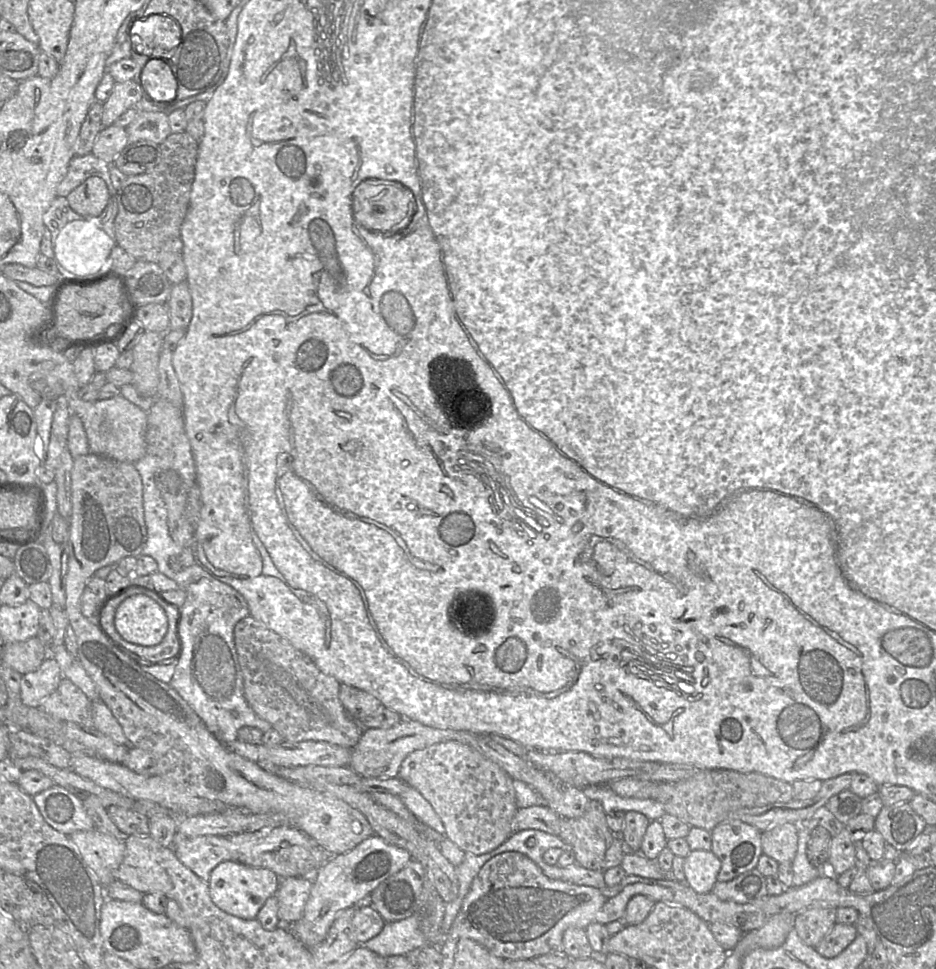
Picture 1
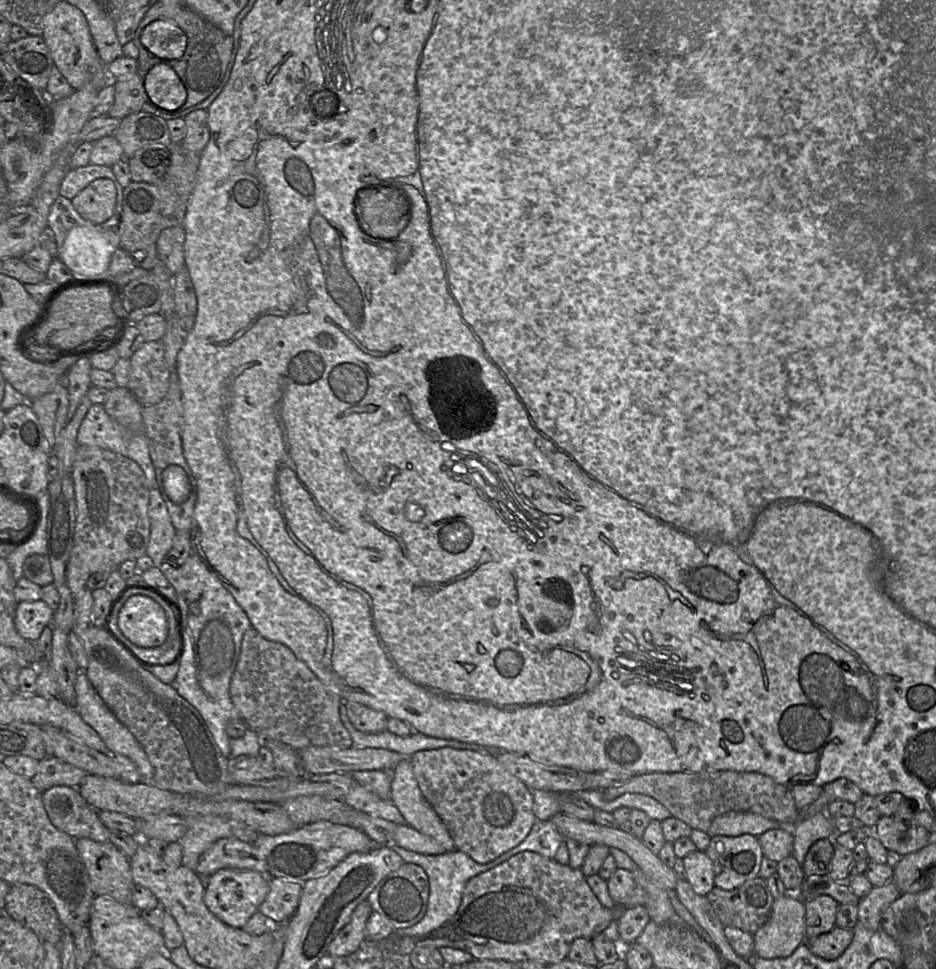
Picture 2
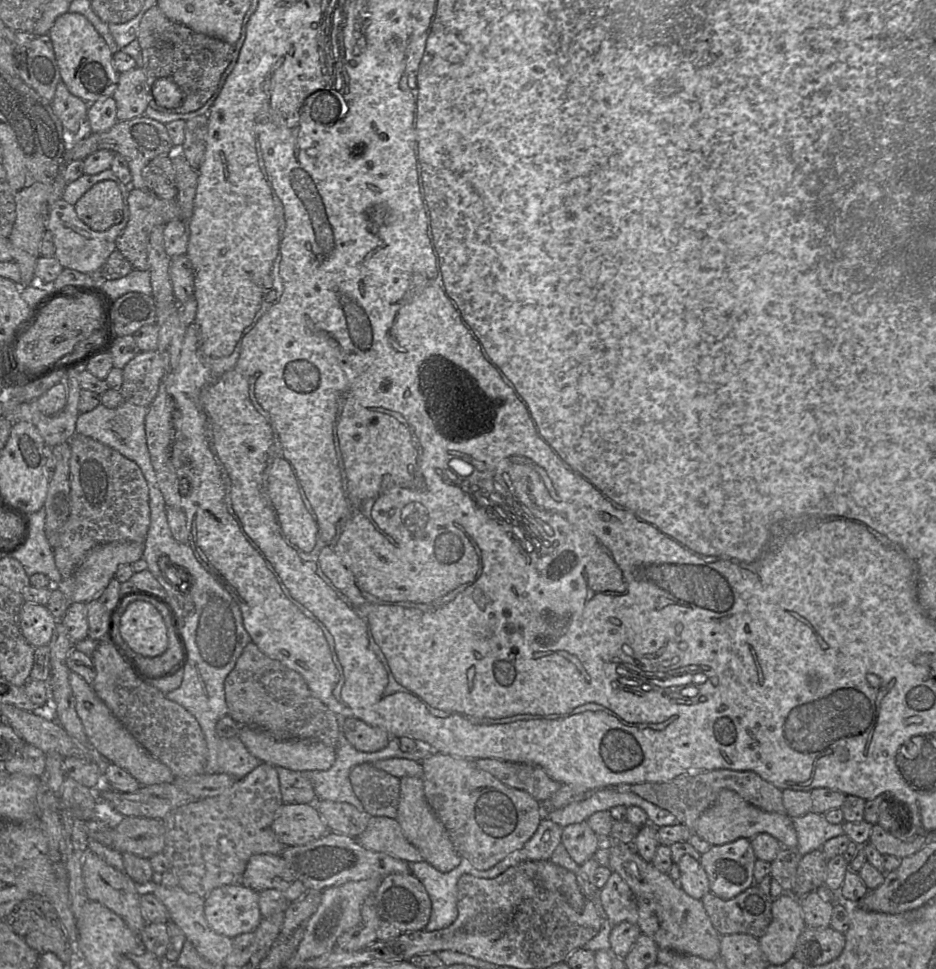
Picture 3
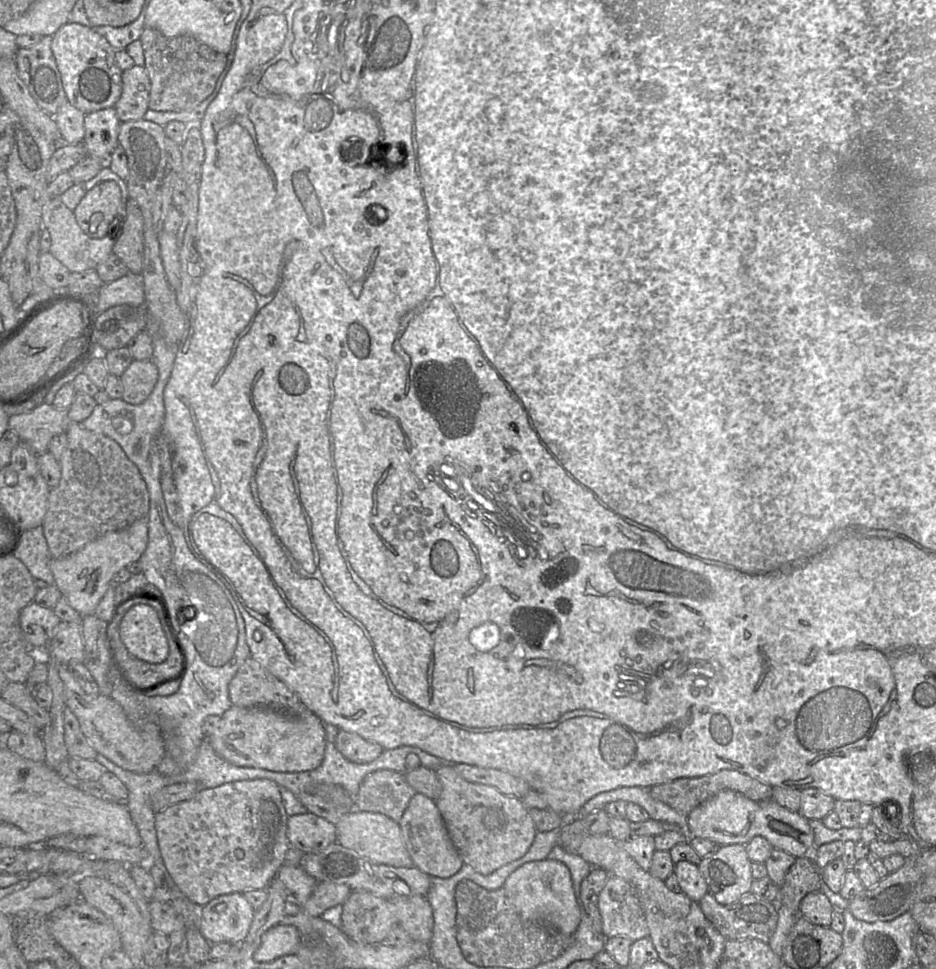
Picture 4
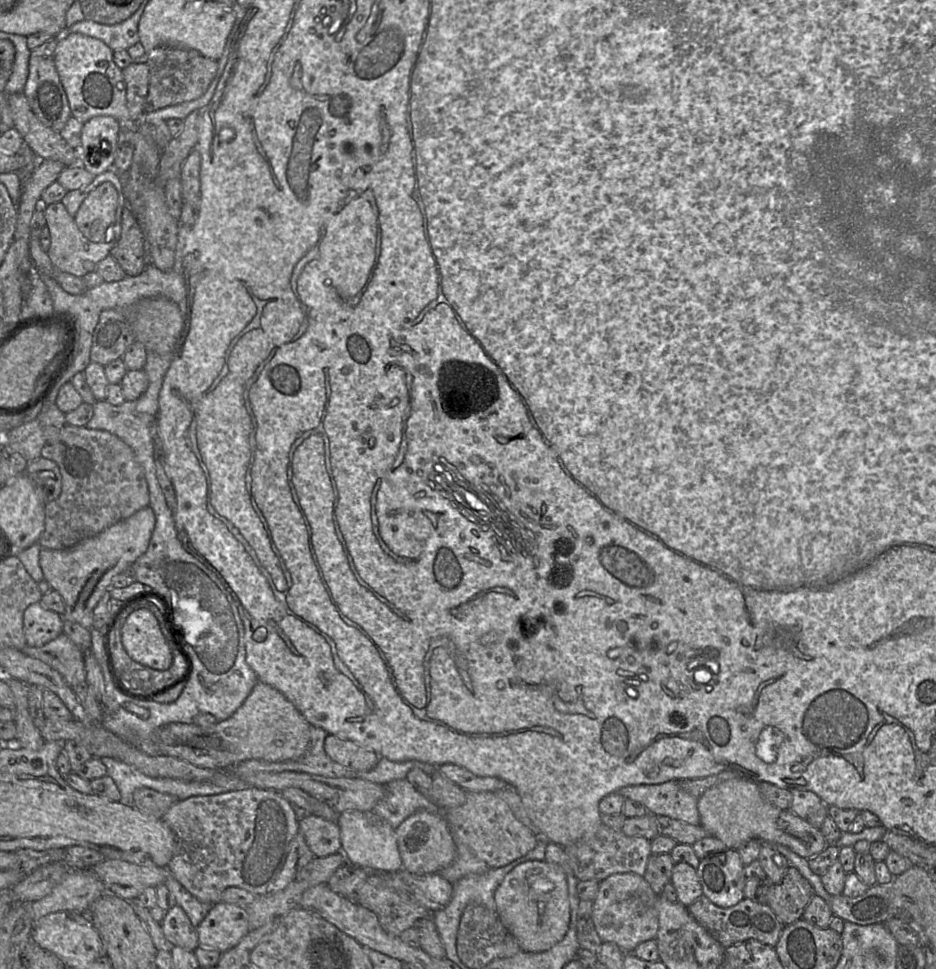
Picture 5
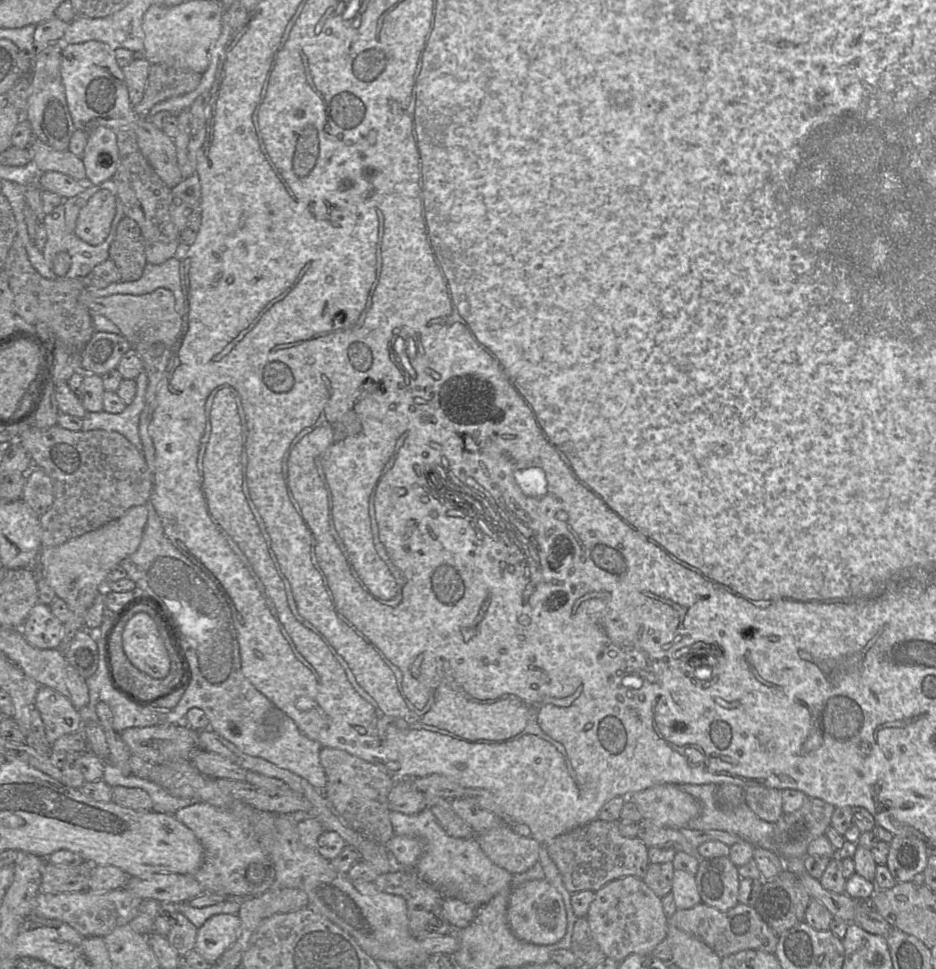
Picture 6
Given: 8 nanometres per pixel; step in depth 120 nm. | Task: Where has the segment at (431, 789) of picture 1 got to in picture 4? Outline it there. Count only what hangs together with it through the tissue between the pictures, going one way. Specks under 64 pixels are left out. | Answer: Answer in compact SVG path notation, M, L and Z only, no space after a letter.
M444 763L435 772L442 785L441 794L435 804L449 837L464 863L470 865L476 872L487 875L503 865L521 858L529 850L537 830L521 799L504 795L489 785L466 781L456 772L453 764Z

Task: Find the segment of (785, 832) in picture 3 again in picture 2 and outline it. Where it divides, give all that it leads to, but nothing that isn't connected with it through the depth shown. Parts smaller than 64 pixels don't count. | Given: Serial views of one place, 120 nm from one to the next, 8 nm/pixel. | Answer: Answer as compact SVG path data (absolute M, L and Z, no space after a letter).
M731 811L716 817L706 833L710 837L717 835L739 836L742 834L758 837L780 825L779 822L756 813Z

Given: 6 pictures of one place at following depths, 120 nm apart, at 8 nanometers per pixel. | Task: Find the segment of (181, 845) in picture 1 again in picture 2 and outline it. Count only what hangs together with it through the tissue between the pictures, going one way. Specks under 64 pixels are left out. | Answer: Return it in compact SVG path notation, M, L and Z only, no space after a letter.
M236 837L215 841L199 858L195 872L208 879L222 868L254 870L269 876L268 863L255 847Z

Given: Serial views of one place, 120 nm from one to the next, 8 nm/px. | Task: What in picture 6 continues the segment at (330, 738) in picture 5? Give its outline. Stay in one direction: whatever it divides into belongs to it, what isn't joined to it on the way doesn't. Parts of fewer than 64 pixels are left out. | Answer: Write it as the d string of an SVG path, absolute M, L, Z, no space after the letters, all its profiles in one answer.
M322 747L320 762L327 777L324 794L336 811L354 831L382 846L394 836L390 821L388 794L395 784L376 765L362 760L346 751Z

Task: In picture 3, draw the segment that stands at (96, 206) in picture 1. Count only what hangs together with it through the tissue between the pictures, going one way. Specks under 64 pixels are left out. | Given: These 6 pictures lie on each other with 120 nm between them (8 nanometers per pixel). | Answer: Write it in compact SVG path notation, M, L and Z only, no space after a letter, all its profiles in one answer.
M113 180L94 184L74 205L78 218L90 229L103 232L121 222L123 199Z

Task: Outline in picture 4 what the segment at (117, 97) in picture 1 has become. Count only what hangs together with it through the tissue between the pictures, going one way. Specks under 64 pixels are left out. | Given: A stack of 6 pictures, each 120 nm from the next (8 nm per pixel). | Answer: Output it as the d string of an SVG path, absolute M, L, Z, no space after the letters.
M134 64L122 71L122 92L115 104L121 122L136 121L144 118L149 109L150 79L144 66Z

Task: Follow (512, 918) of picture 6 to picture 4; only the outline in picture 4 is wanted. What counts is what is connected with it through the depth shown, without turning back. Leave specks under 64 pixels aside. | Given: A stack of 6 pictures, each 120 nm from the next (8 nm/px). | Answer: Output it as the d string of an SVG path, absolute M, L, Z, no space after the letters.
M551 859L527 862L510 874L502 887L510 904L525 921L546 924L564 936L575 933L581 919L581 907L574 893L569 868L563 862Z

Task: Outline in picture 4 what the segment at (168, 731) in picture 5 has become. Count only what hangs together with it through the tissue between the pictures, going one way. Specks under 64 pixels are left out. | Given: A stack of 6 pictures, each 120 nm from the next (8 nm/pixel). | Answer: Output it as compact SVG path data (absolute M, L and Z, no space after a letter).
M304 704L303 711L294 716L265 707L239 707L232 705L223 715L218 729L204 737L216 754L229 763L242 767L255 767L275 772L303 772L316 769L323 761L326 738L322 720Z

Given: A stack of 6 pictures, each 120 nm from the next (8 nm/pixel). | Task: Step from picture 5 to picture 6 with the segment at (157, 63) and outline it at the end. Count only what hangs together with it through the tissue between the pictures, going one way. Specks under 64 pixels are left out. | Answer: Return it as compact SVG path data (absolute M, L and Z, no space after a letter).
M151 64L142 100L133 107L135 113L147 118L150 109L169 98L185 95L195 90L202 74L164 64Z

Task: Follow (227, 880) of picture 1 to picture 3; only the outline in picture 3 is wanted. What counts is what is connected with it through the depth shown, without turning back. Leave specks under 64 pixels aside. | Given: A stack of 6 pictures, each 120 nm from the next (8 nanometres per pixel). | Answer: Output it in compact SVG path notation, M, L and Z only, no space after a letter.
M242 884L224 885L213 889L204 899L204 914L209 926L218 934L235 938L254 932L262 916L260 914L259 892Z

